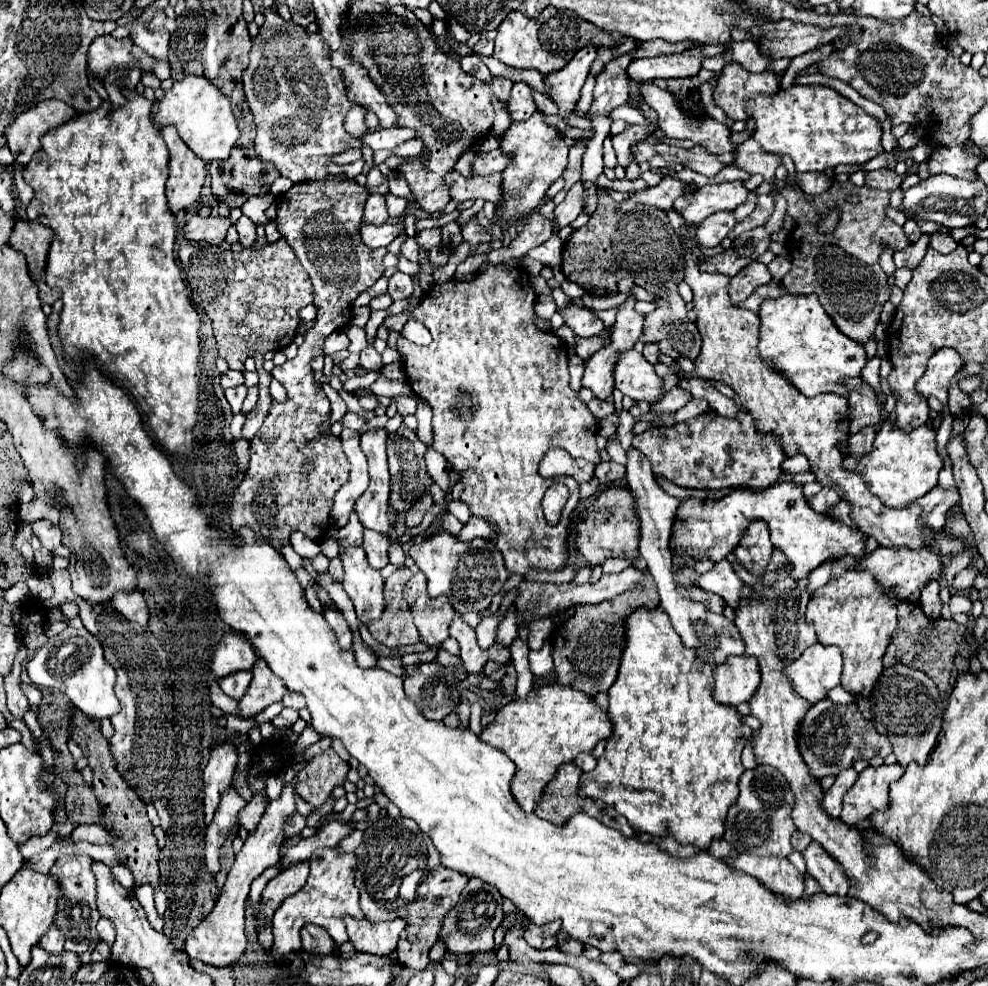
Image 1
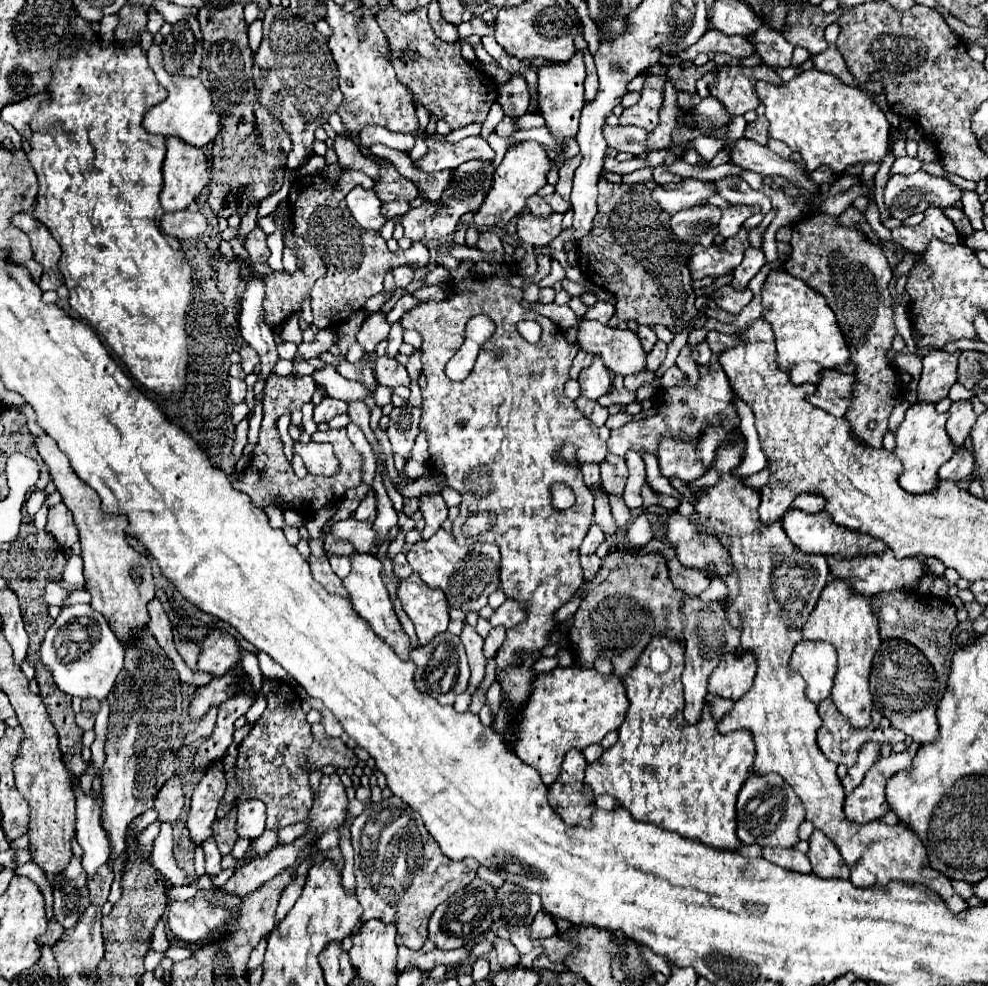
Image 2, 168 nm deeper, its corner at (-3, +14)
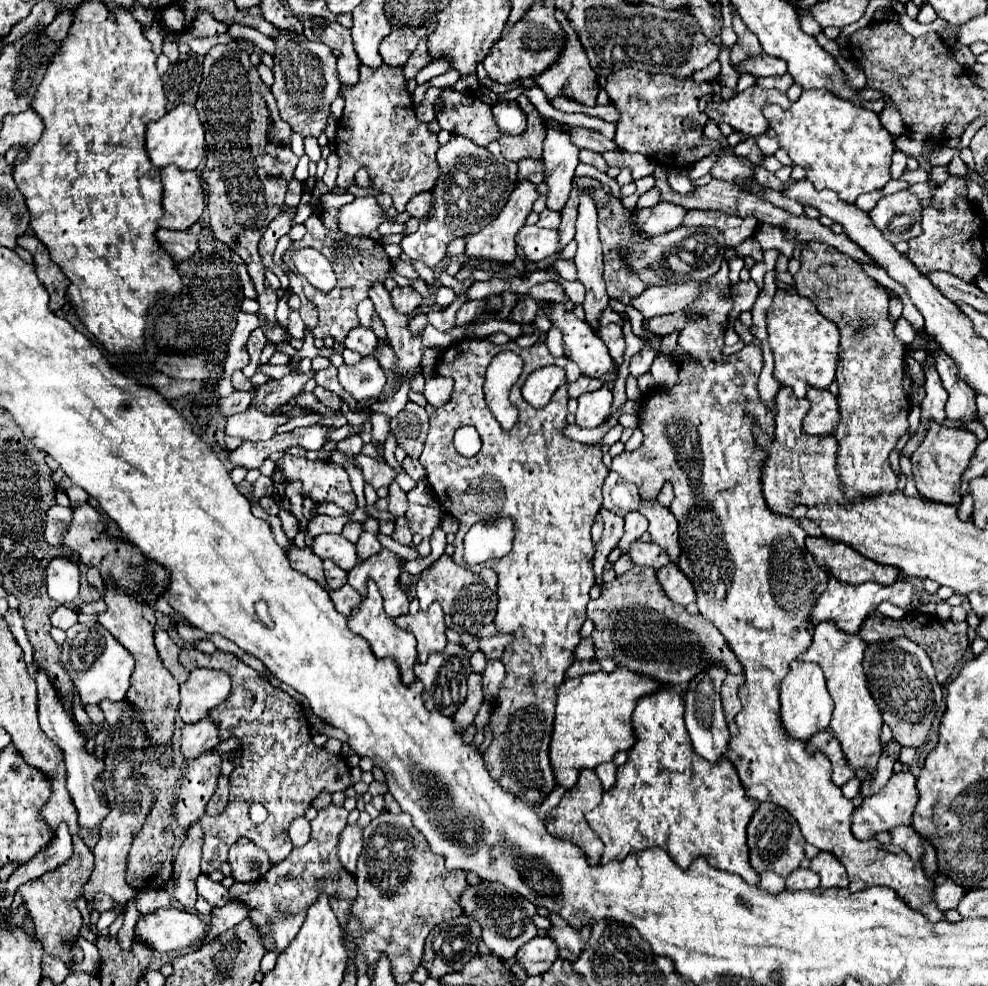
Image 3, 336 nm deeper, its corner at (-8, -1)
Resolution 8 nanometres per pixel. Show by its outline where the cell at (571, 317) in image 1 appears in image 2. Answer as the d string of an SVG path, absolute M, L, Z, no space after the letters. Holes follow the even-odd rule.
M599 301L597 305L589 307L589 311L587 311L585 317L587 317L587 319L597 319L597 321L601 321L603 325L607 325L609 319L613 317L613 313L615 313L615 305L613 305L613 303Z

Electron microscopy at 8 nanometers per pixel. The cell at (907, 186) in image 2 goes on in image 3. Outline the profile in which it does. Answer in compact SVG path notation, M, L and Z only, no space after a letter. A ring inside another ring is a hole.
M902 190L892 196L878 200L876 208L870 212L870 220L892 244L900 240L910 240L918 236L918 226L922 220L922 204L916 194Z

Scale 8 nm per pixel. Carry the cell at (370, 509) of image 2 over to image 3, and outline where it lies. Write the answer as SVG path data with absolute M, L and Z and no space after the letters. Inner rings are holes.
M362 532L360 538L358 538L358 542L356 542L356 550L360 552L360 560L366 560L368 556L380 552L380 548L382 546L380 546L376 534L372 534L372 532Z

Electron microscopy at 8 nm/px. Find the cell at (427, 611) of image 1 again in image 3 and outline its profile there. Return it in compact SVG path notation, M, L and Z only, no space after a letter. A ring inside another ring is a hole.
M432 602L428 610L420 610L410 616L394 618L394 624L402 630L408 630L416 636L418 642L418 662L426 662L432 652L444 652L446 640L446 624L444 612L438 602Z

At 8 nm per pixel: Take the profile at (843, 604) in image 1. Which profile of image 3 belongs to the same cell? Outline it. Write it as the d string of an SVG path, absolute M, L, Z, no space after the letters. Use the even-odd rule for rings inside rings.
M828 620L828 622L820 622L814 628L814 640L810 648L800 656L802 660L820 664L824 670L828 692L834 700L834 714L832 714L830 728L834 736L840 740L846 760L858 772L856 776L860 778L864 776L860 772L874 772L876 762L882 754L882 742L880 742L882 712L876 706L874 698L870 696L866 674L862 668L866 648L868 644L860 640L860 634L844 634L832 620Z

